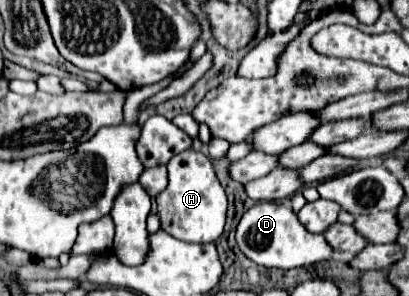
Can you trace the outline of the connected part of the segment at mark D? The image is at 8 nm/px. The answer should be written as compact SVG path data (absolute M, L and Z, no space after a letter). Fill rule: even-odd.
M257 202L253 208L249 208L237 226L235 238L241 252L249 260L267 268L289 270L289 268L309 266L321 260L329 260L333 252L321 234L311 234L297 220L297 214L289 206L277 202Z

